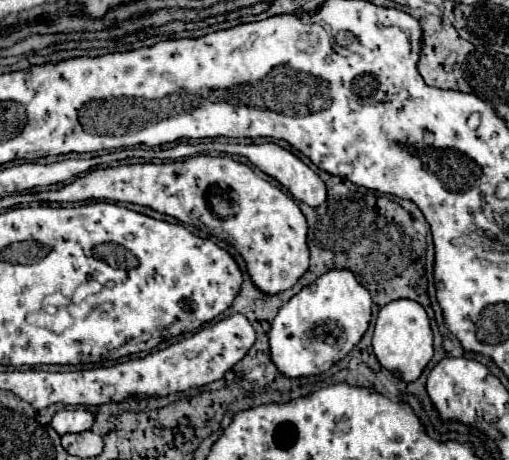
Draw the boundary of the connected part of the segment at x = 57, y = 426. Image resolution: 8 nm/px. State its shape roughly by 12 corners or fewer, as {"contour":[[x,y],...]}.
{"contour":[[60,410],[52,428],[64,436],[84,432],[92,416],[84,410]]}

